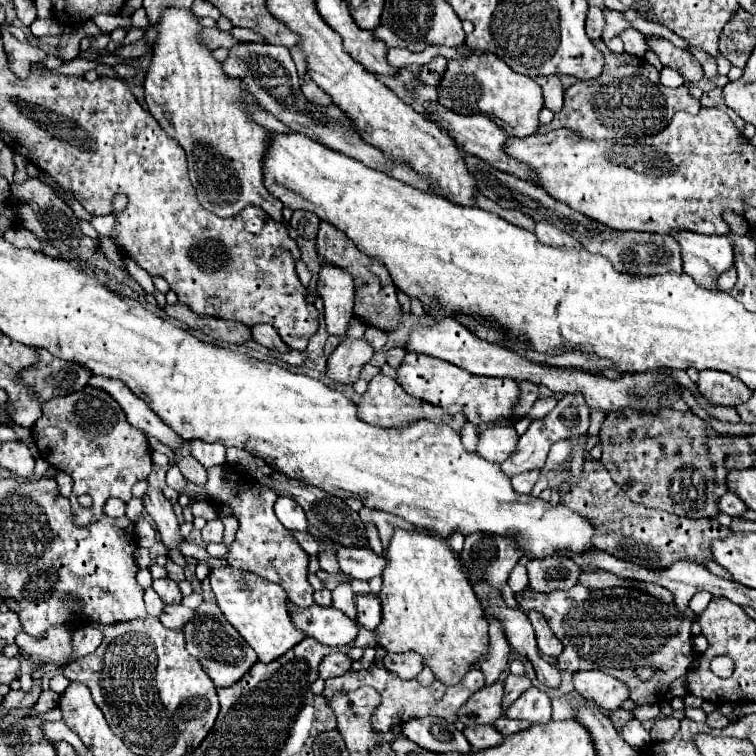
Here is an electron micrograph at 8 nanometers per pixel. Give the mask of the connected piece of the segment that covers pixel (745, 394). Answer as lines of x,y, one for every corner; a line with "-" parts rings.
710,369
700,371
696,385
698,385
698,391
716,405
736,407
748,401
752,395
752,391
738,377
732,377
720,371
710,371

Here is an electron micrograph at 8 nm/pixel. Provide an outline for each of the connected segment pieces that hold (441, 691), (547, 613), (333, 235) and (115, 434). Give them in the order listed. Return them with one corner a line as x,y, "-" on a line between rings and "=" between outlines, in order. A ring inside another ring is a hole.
372,665
372,667
362,669
362,671
346,671
340,677
328,679
326,689
324,689
324,697
328,697
334,691
340,691
340,689
342,691
354,691
354,689
362,687
364,683
372,685
382,695
382,703
372,715
372,727
376,731
386,733
394,725
402,725
404,721
420,719
420,717
428,717
428,715
442,717
448,723
454,723
458,719
458,709
464,705
464,701
468,701
472,697
472,693
476,693
478,689
484,687
484,677
476,667
472,667
458,685
448,687
448,685
440,683
440,679
434,679
428,687
424,687
418,679
400,679
400,677
396,677
396,673
388,673
388,669
384,669
384,667
=
576,585
568,591
552,593
536,593
526,587
516,595
516,599
520,611
540,611
554,635
564,645
562,655
556,659
556,665
560,669
572,675
578,669
604,671
626,683
632,693
632,701
636,701
638,705
662,701
662,697
668,695
672,681
686,675
692,667
694,649
690,641
690,625
696,621
696,615
690,607
686,607
686,613
682,613
674,603
668,605
632,587
586,589
582,585
-
642,665
660,669
660,673
654,675
660,679
636,679
634,669
=
322,221
320,223
320,231
318,231
318,257
320,261
332,263
332,265
340,265
342,269
346,269
352,277
354,277
354,285
356,285
356,301
354,301
354,315
366,323
372,325
376,329
382,331
394,331
400,323
400,303
396,299
396,287
390,279
390,273
384,265
380,265
380,261
364,255
352,239
348,239
344,233
340,233
340,229
336,229
334,225
=
84,387
82,391
66,397
52,397
42,403
42,417
32,427
32,437
40,449
40,457
74,479
74,489
68,499
76,525
98,521
110,497
128,501
132,497
132,487
148,479
152,471
146,435
126,421
120,405
102,389
-
84,493
92,497
92,507
82,507
78,503
78,497

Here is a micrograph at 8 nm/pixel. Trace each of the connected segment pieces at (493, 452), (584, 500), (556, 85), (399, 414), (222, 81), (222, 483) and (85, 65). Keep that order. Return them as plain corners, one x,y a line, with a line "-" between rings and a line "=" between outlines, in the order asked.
492,425
478,435
478,455
488,461
502,463
510,457
518,443
518,433
512,425
=
600,461
584,463
580,481
568,493
562,493
562,503
578,511
594,525
596,537
592,543
596,549
650,569
664,569
680,559
690,559
704,565
708,559
712,559
710,543
730,535
730,529
722,527
716,519
678,517
630,501
630,497
612,481
610,473
=
548,75
548,77
536,77
536,81
542,85
544,91
544,107
558,113
564,105
564,87
560,79
556,75
=
378,373
370,379
366,393
360,397
360,403
356,405
356,411
358,411
358,417
364,419
366,423
380,425
380,427
394,427
394,425
402,427
402,425
408,425
408,423
418,421
418,419
428,419
428,421
434,421
434,423
448,423
452,429
460,431
462,423
466,421
466,417
462,413
448,415
438,405
432,405
432,403
426,403
422,399
416,399
416,397
408,395
398,381
394,381
388,375
382,375
382,373
=
166,7
162,9
158,21
156,21
156,41
152,43
152,59
150,59
150,65
148,65
148,71
146,71
146,79
144,79
144,89
146,89
146,103
148,103
148,111
156,117
156,121
162,125
162,129
180,143
180,147
186,151
188,155
188,171
190,171
190,181
198,193
198,201
204,209
220,215
220,217
232,217
236,213
240,213
246,205
258,205
262,207
274,221
282,221
282,201
272,197
270,191
266,189
264,185
264,171
262,171
262,165
264,165
264,155
268,151
268,145
270,145
270,131
262,125
258,125
248,113
246,113
246,105
254,105
256,109
262,109
260,103
256,101
256,97
252,97
252,93
248,95
246,89
240,87
240,79
232,79
224,73
222,69
222,63
218,59
214,59
212,55
212,49
208,49
204,43
202,43
202,23
200,23
200,17
196,17
192,13
192,9
184,9
184,7
=
172,465
168,469
168,475
166,475
166,485
176,489
178,493
186,493
192,499
202,495
212,505
216,505
216,503
228,505
232,509
232,515
240,523
236,539
230,545
228,565
238,567
238,569
248,569
248,571
260,575
262,579
268,579
272,583
282,585
288,593
288,599
294,605
310,607
314,603
314,599
312,599
314,589
306,581
308,555
304,553
304,549
300,549
292,531
284,529
284,525
280,525
280,521
274,515
274,503
278,499
278,493
274,489
270,489
268,485
252,481
250,477
244,477
244,475
240,475
236,481
230,481
230,479
226,479
228,473
230,473
230,469
226,465
214,465
208,469
206,485
196,485
192,481
188,481
176,465
=
76,57
76,59
72,59
72,61
68,61
68,63
64,63
58,71
54,71
54,73
62,73
62,75
84,75
88,69
94,69
96,67
96,63
90,63
90,61
86,61
86,59
82,59
82,57

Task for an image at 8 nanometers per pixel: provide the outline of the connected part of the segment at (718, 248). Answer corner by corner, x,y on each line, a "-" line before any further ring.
692,231
672,233
682,247
684,273
706,289
716,289
716,279
734,265
734,245
728,235
698,235

